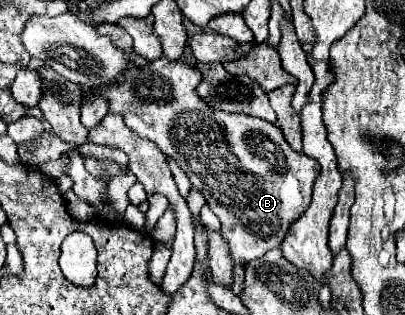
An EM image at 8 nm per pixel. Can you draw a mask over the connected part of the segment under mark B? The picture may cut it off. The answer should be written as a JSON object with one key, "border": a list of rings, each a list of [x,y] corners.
{"border":[[[160,57],[144,67],[132,65],[124,75],[124,83],[106,87],[100,91],[100,95],[108,97],[108,111],[122,115],[126,127],[140,137],[154,141],[164,155],[170,155],[178,163],[178,167],[188,175],[190,183],[204,195],[214,215],[222,221],[222,237],[230,243],[234,261],[248,263],[266,251],[280,247],[290,223],[294,223],[308,209],[312,185],[320,173],[320,165],[312,157],[292,151],[278,125],[258,117],[208,107],[208,103],[204,103],[204,99],[200,99],[196,93],[200,79],[202,75],[196,65]]]}

